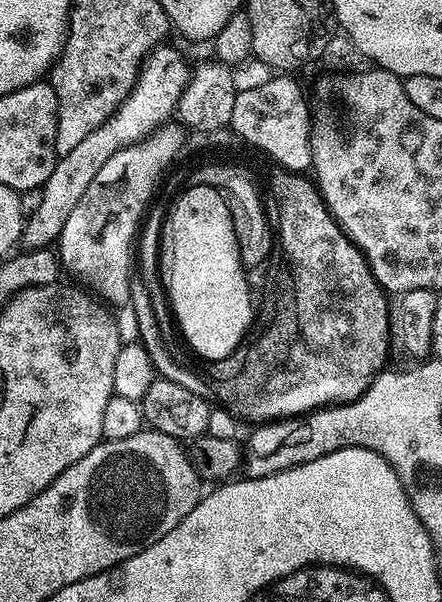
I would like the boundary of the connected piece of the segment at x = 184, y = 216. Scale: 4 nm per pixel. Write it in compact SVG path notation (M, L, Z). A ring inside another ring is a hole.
M187 185L182 195L174 202L174 207L168 210L168 232L170 228L170 254L174 259L170 262L170 286L168 282L168 292L170 288L170 306L173 321L176 326L182 329L182 334L186 337L186 342L202 358L207 358L207 363L220 361L224 356L228 356L245 338L247 330L252 325L252 306L250 310L250 286L246 283L247 271L241 262L240 252L238 251L238 234L233 230L232 216L229 212L229 204L221 190L216 187Z

